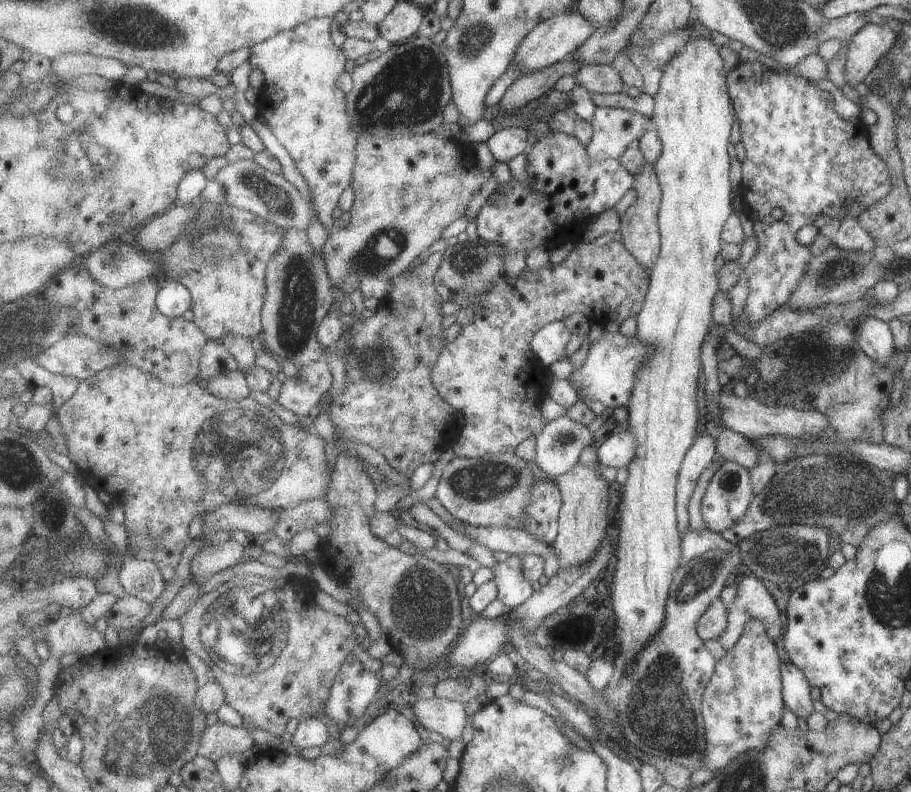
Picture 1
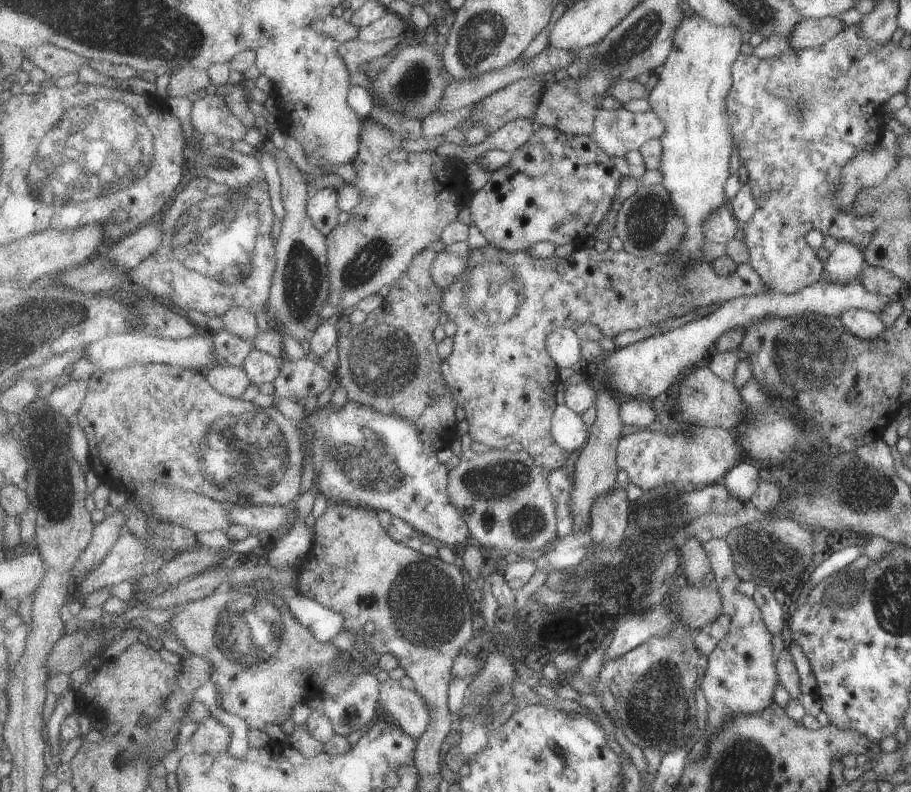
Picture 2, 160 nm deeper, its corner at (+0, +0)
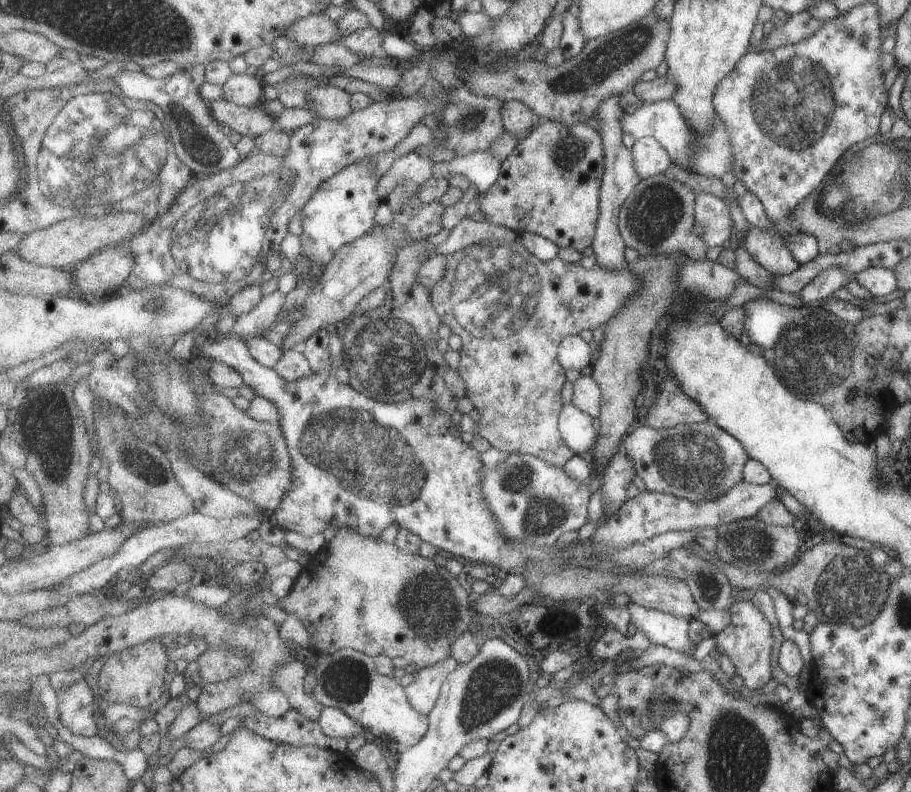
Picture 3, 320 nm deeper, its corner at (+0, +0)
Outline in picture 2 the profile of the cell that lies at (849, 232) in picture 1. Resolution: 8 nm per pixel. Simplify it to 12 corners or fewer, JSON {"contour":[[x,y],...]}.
{"contour":[[841,242],[824,265],[824,279],[837,285],[859,280],[865,256]]}

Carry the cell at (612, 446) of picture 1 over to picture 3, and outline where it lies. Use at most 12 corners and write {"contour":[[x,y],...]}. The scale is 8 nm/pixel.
{"contour":[[714,420],[624,440],[650,491],[697,503],[750,455]]}

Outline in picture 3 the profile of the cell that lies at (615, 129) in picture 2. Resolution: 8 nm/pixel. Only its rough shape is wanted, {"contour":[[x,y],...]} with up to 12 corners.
{"contour":[[674,99],[625,114],[636,141],[656,137],[675,164],[710,178],[733,168],[729,128],[716,115],[693,129]]}

